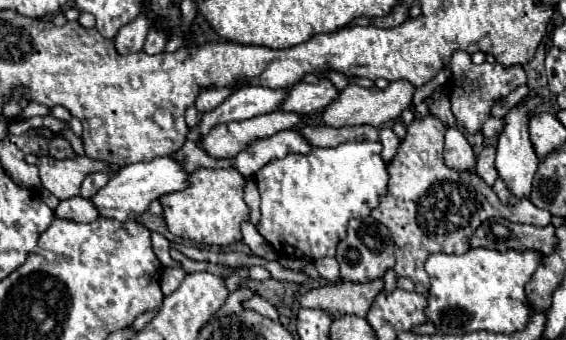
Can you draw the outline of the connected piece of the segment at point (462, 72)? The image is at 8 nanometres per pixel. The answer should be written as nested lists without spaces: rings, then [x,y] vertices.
[[[457,50],[451,58],[451,106],[453,106],[453,114],[457,118],[459,124],[465,126],[465,130],[469,132],[479,132],[481,126],[485,124],[485,120],[489,118],[489,110],[495,102],[503,100],[507,94],[511,94],[517,86],[525,84],[525,72],[523,66],[511,66],[505,68],[501,64],[473,64],[471,54],[465,50]]]

